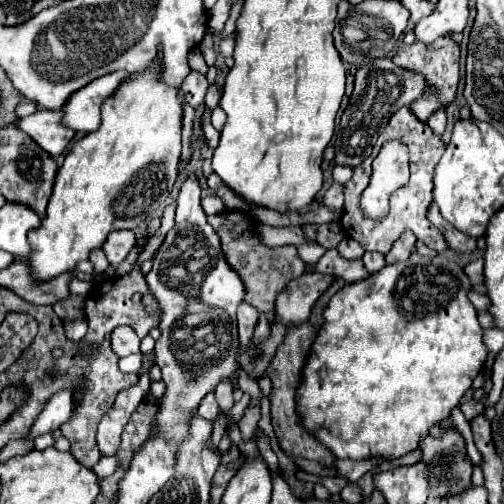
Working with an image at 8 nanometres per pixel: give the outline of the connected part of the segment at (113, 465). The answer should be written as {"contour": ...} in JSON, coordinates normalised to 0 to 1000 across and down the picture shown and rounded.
{"contour":[[[226,901],[226,905],[202,905],[198,917],[183,933],[194,940],[194,948],[210,948],[210,944],[226,940],[234,933],[234,925],[238,925],[238,917],[234,917],[234,909]]]}

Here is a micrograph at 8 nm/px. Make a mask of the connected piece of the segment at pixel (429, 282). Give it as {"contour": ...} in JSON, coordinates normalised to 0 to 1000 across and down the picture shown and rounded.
{"contour":[[[817,500],[806,520],[766,524],[758,536],[734,544],[730,552],[710,556],[710,560],[694,560],[683,571],[675,571],[659,587],[651,611],[643,615],[643,647],[635,651],[635,659],[619,683],[619,698],[615,698],[611,718],[603,726],[603,738],[599,738],[599,762],[591,770],[591,813],[595,813],[595,825],[599,825],[607,853],[615,853],[623,861],[627,861],[627,853],[635,853],[639,869],[631,869],[631,873],[643,877],[671,909],[718,913],[718,909],[734,909],[734,905],[762,905],[762,909],[782,913],[782,909],[794,909],[794,905],[825,893],[833,873],[849,865],[853,849],[861,841],[869,841],[873,833],[893,825],[897,810],[909,806],[913,790],[937,766],[937,754],[952,742],[952,734],[960,730],[960,722],[968,714],[968,690],[956,679],[960,655],[948,639],[944,611],[929,595],[933,575],[937,575],[933,552],[925,548],[925,540],[905,520],[897,520],[881,508],[845,512],[845,508],[833,508],[825,500]]]}

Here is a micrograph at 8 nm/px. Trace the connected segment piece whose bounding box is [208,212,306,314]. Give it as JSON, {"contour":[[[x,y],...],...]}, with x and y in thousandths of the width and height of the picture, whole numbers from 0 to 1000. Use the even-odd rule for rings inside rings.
{"contour":[[[444,421],[433,429],[413,433],[417,448],[433,460],[440,480],[440,500],[448,508],[448,520],[464,540],[476,548],[488,571],[484,599],[500,603],[504,611],[536,623],[544,615],[544,591],[548,583],[579,556],[607,540],[607,524],[595,516],[587,488],[556,488],[556,492],[532,492],[512,480],[512,468],[500,452],[496,437],[480,437],[480,421]]]}

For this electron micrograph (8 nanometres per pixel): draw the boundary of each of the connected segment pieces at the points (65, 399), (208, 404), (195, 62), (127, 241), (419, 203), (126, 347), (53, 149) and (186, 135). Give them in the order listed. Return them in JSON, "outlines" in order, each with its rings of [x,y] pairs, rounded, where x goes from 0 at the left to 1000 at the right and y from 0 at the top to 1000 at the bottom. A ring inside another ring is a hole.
{"outlines":[[[[119,774],[119,778],[111,778],[111,782],[95,794],[91,810],[79,817],[75,833],[63,841],[63,849],[60,849],[56,865],[52,865],[52,873],[56,873],[56,869],[67,873],[67,869],[79,865],[79,861],[115,853],[127,837],[135,837],[139,821],[143,821],[143,778],[139,778],[139,774]]],[[[425,778],[409,782],[409,786],[401,790],[397,806],[393,806],[393,821],[397,821],[397,825],[405,825],[405,829],[417,829],[417,833],[429,833],[433,817],[437,817],[437,810],[433,810],[433,802],[429,802]]],[[[385,95],[385,103],[377,103],[377,111],[373,111],[373,131],[377,131],[381,139],[397,143],[397,147],[409,147],[413,131],[409,131],[409,123],[405,123],[405,115],[401,115],[401,103],[397,103],[393,95]]],[[[230,456],[214,468],[210,484],[202,488],[202,500],[210,504],[222,528],[234,528],[266,492],[266,484],[270,484],[270,472],[262,456]]],[[[794,214],[774,234],[770,250],[758,258],[758,266],[750,274],[750,286],[742,290],[742,302],[714,329],[702,333],[702,349],[687,365],[687,377],[683,377],[687,397],[683,397],[683,425],[679,425],[679,452],[687,460],[687,468],[698,472],[698,476],[706,476],[726,500],[758,500],[758,504],[766,504],[778,492],[782,476],[790,476],[802,456],[817,456],[825,464],[825,472],[837,476],[849,492],[857,492],[865,500],[881,500],[885,496],[885,480],[881,480],[877,460],[865,448],[857,448],[853,437],[845,433],[845,417],[849,417],[849,409],[857,401],[861,333],[865,333],[865,325],[869,325],[881,294],[885,290],[881,290],[877,274],[861,270],[849,246],[833,242],[810,214]],[[778,274],[798,278],[813,294],[813,361],[802,373],[786,377],[774,389],[774,421],[770,421],[766,433],[758,433],[758,437],[734,437],[730,429],[722,429],[722,421],[714,421],[714,389],[718,389],[718,381],[726,377],[726,369],[734,361],[734,345],[738,345],[734,325],[738,325],[742,310],[750,306],[750,298],[758,294],[758,286],[766,278],[778,278]]],[[[238,647],[222,663],[222,690],[234,706],[258,706],[278,698],[278,671],[266,663],[262,651]]],[[[75,218],[71,226],[44,234],[36,242],[36,254],[52,262],[79,294],[87,294],[95,306],[115,310],[131,298],[135,282],[147,274],[147,258],[119,246],[123,222],[99,222],[99,218]]],[[[365,206],[365,258],[361,258],[361,325],[377,313],[377,266],[381,266],[381,238],[385,238],[385,214]]]]}

